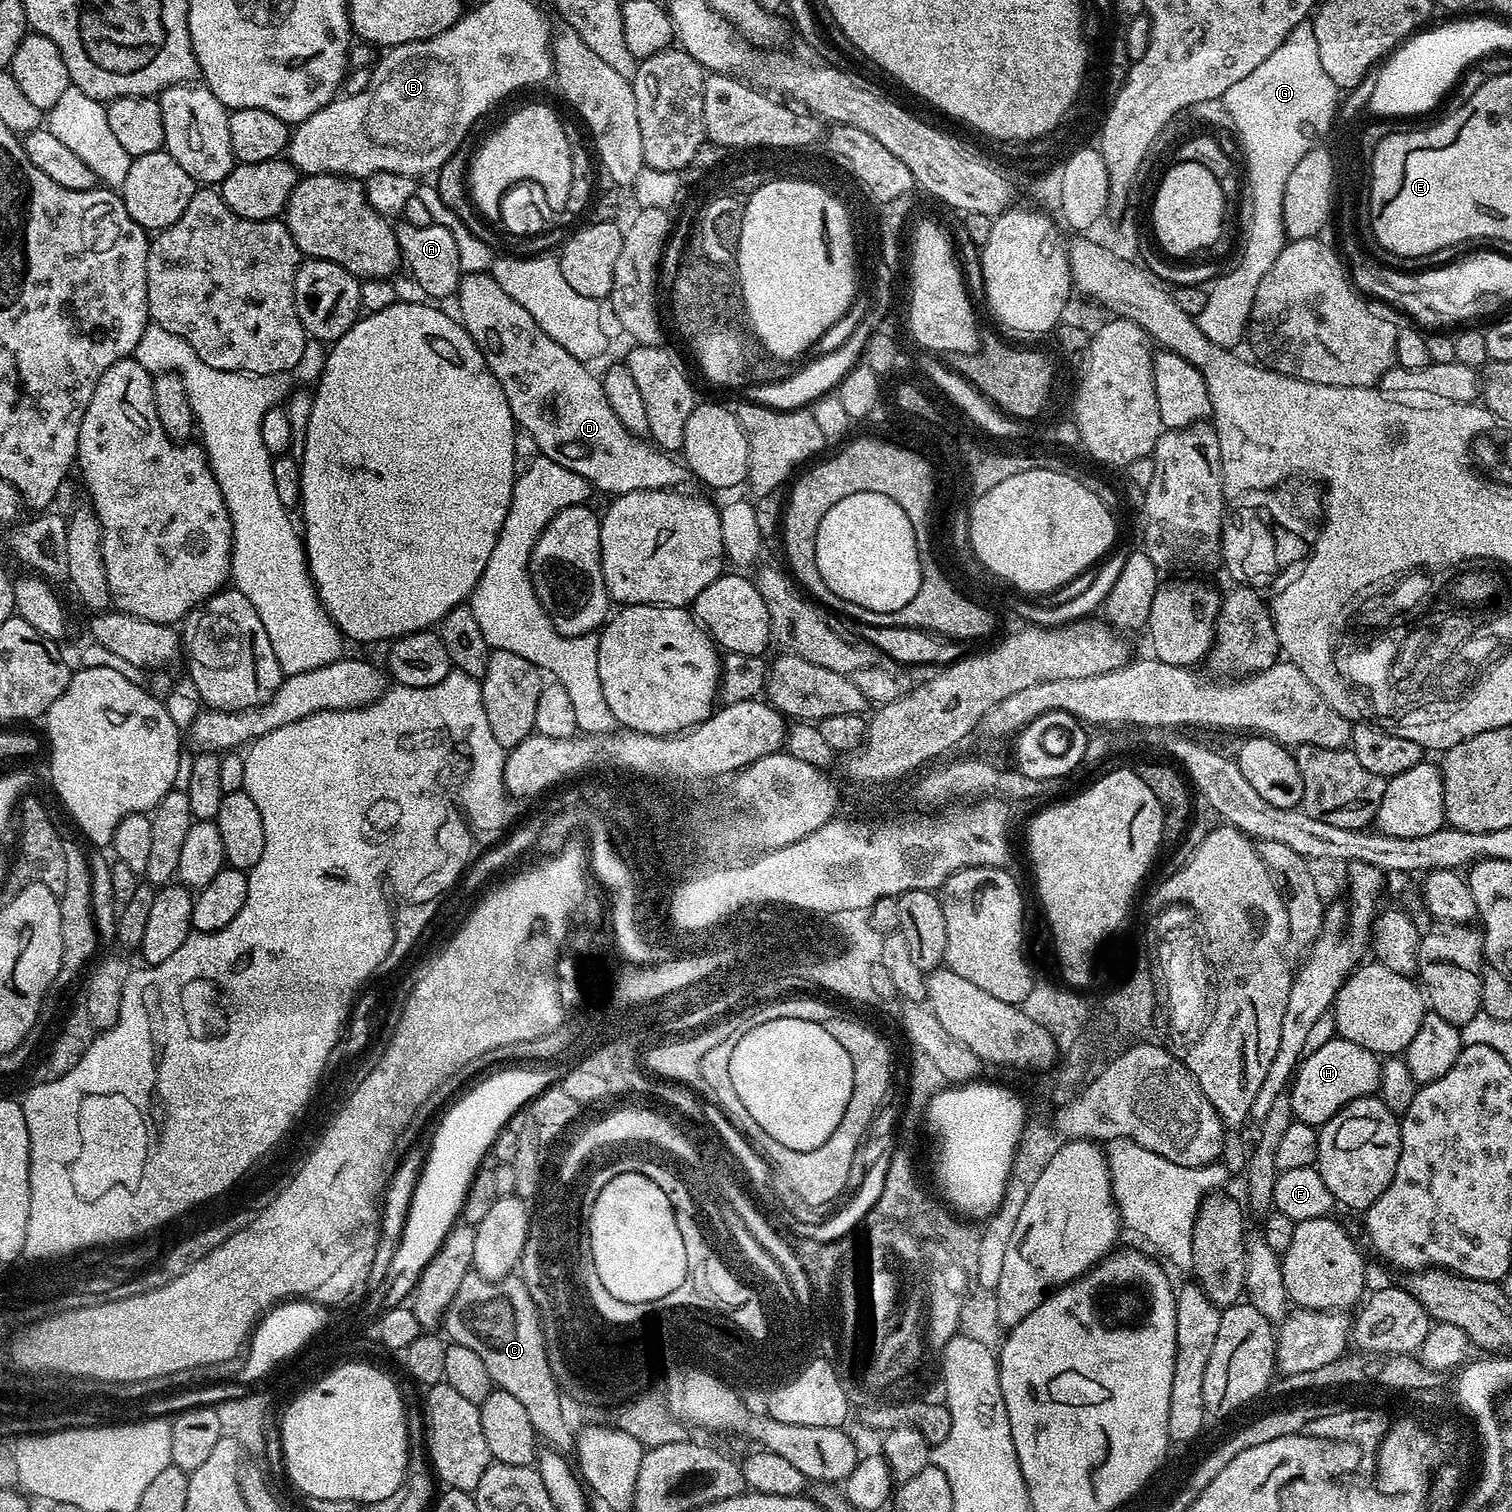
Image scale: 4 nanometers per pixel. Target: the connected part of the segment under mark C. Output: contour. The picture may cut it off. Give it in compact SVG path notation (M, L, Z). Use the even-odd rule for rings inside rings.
M475 1270L469 1272L466 1278L462 1278L462 1286L458 1286L458 1294L454 1294L454 1302L450 1302L446 1310L442 1332L449 1341L467 1346L468 1349L474 1350L474 1354L478 1354L478 1358L482 1358L486 1370L490 1370L493 1385L501 1392L514 1394L514 1398L522 1402L526 1415L530 1417L530 1426L534 1426L537 1437L543 1443L544 1440L548 1443L545 1445L565 1454L573 1451L574 1428L568 1425L568 1420L564 1417L566 1404L562 1399L562 1389L548 1374L545 1363L544 1328L540 1312L536 1308L530 1290L519 1275L503 1276L500 1280L487 1280Z

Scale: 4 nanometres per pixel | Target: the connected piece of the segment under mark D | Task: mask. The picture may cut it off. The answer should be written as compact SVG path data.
M469 272L461 275L454 303L460 307L460 323L480 347L494 378L498 378L506 394L506 402L510 402L512 417L523 431L524 428L528 431L529 438L540 447L539 455L558 462L558 466L566 466L566 470L574 470L574 474L582 474L582 478L586 478L586 482L592 485L597 493L612 492L613 497L634 490L676 490L690 480L687 467L679 459L632 435L622 426L618 414L614 414L614 410L610 410L610 402L606 402L601 377L597 373L595 376L585 361L574 358L558 342L554 342L554 339L538 326L529 311L520 306L514 298L510 298L488 272Z

